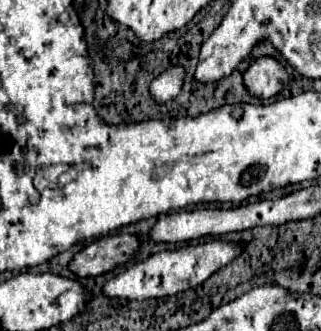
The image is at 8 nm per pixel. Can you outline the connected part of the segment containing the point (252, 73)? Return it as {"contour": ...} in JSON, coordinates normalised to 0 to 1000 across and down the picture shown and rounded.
{"contour":[[[810,169],[760,218],[760,254],[779,284],[804,296],[841,296],[897,254],[897,218],[860,175]]]}

